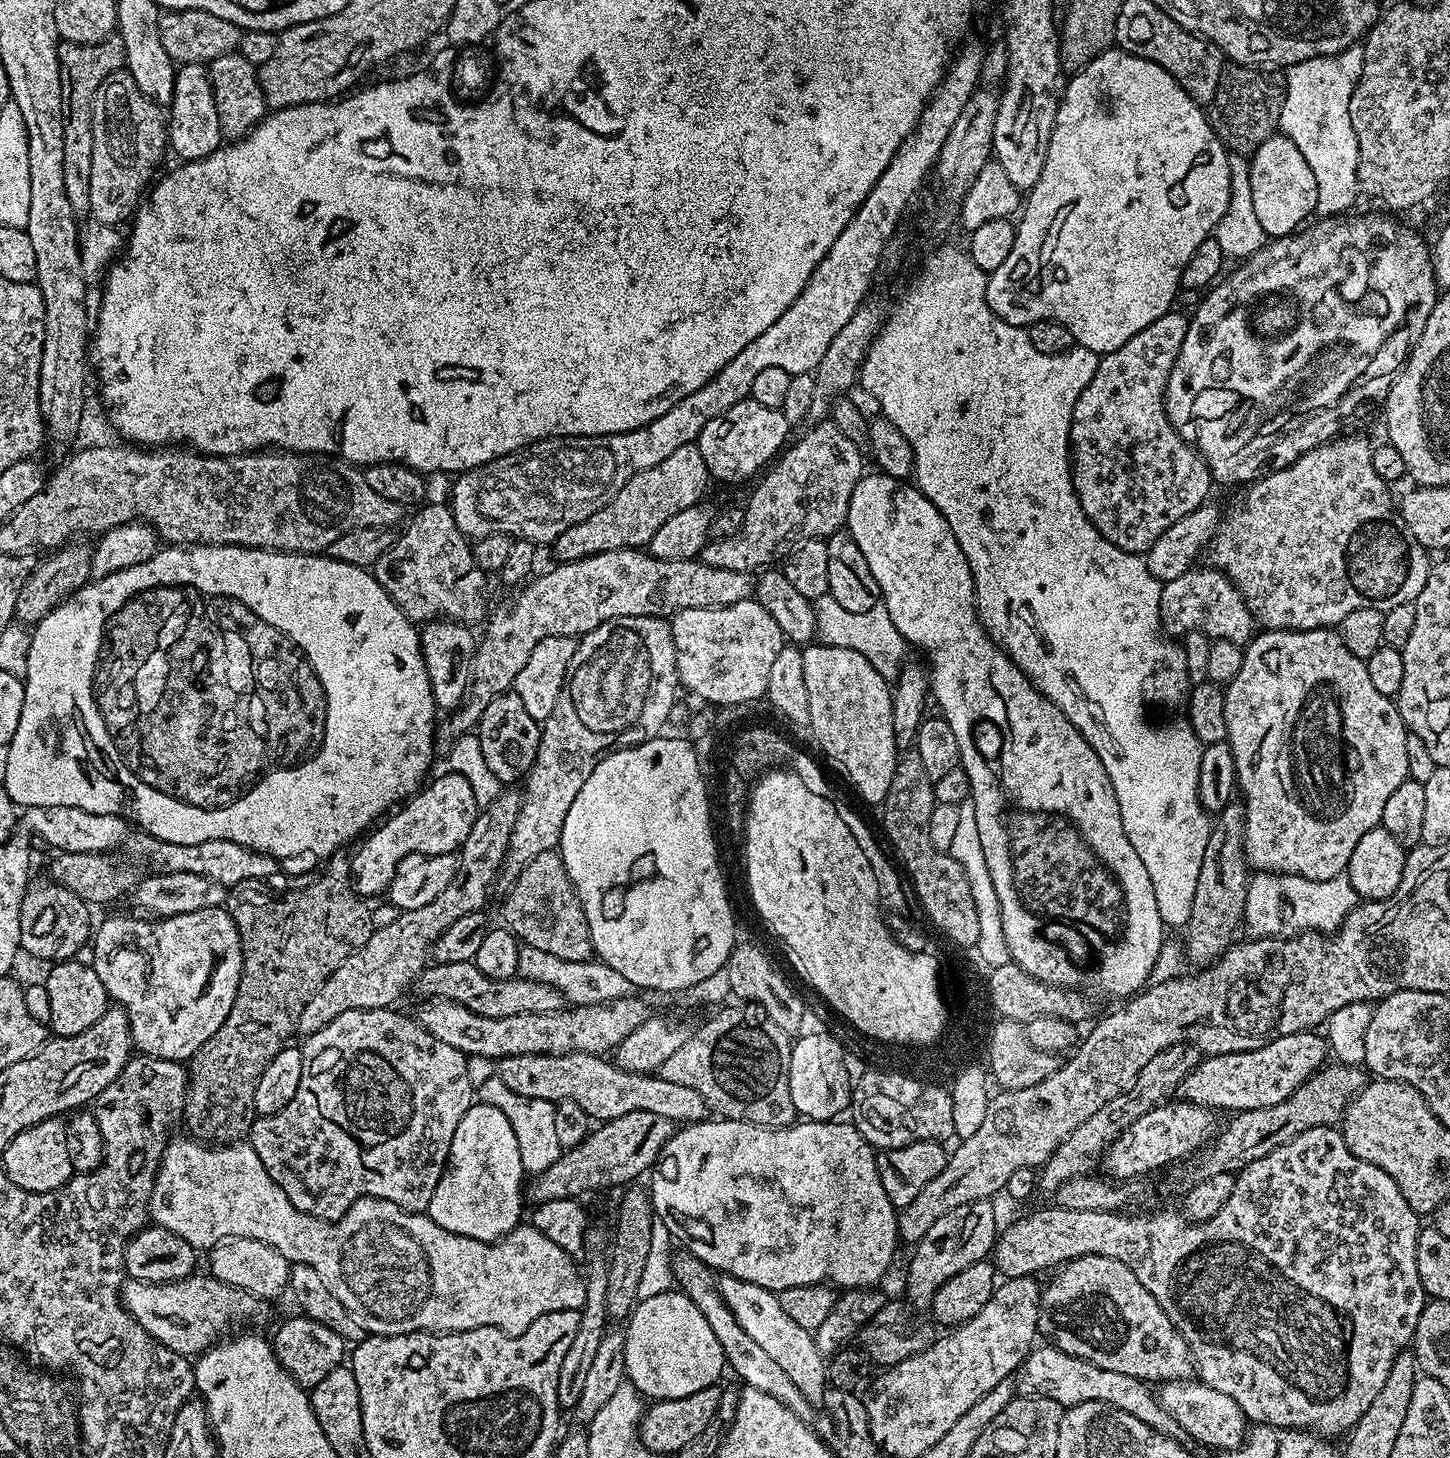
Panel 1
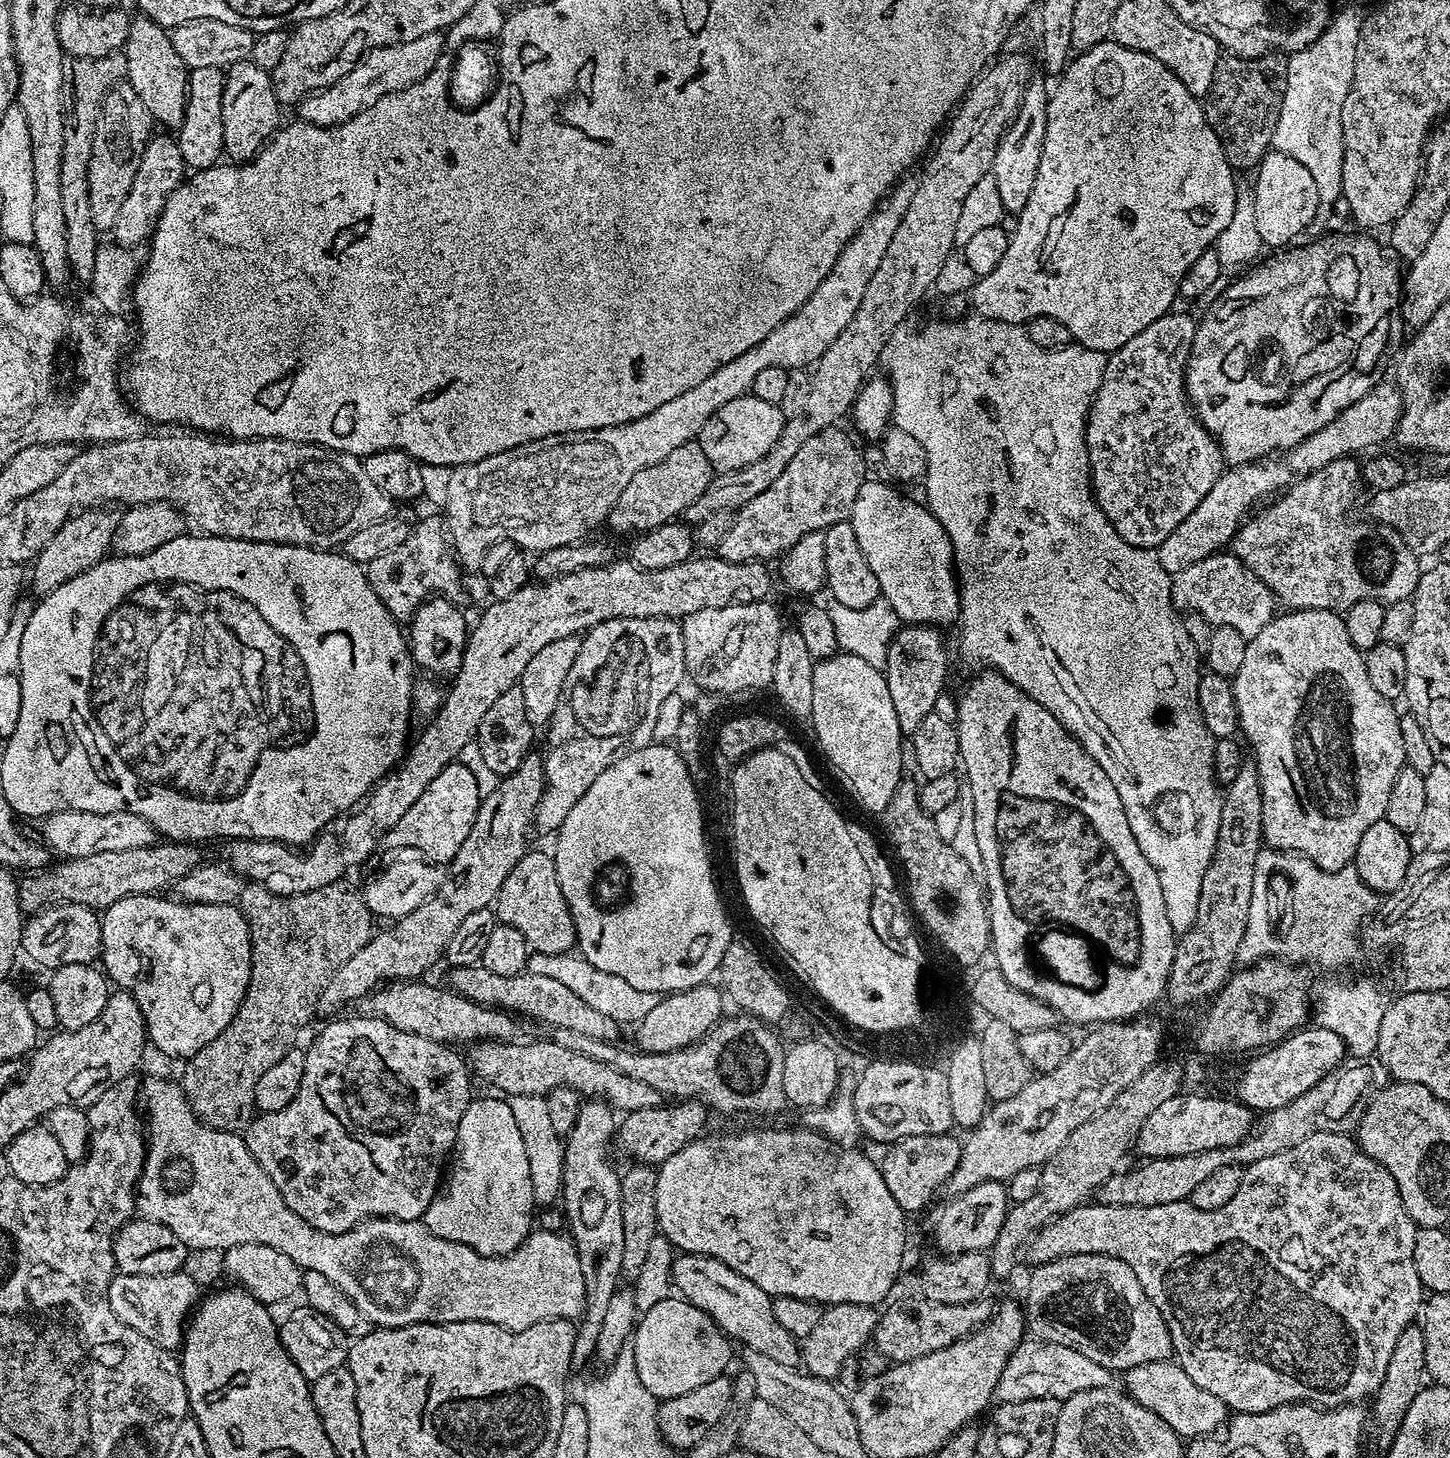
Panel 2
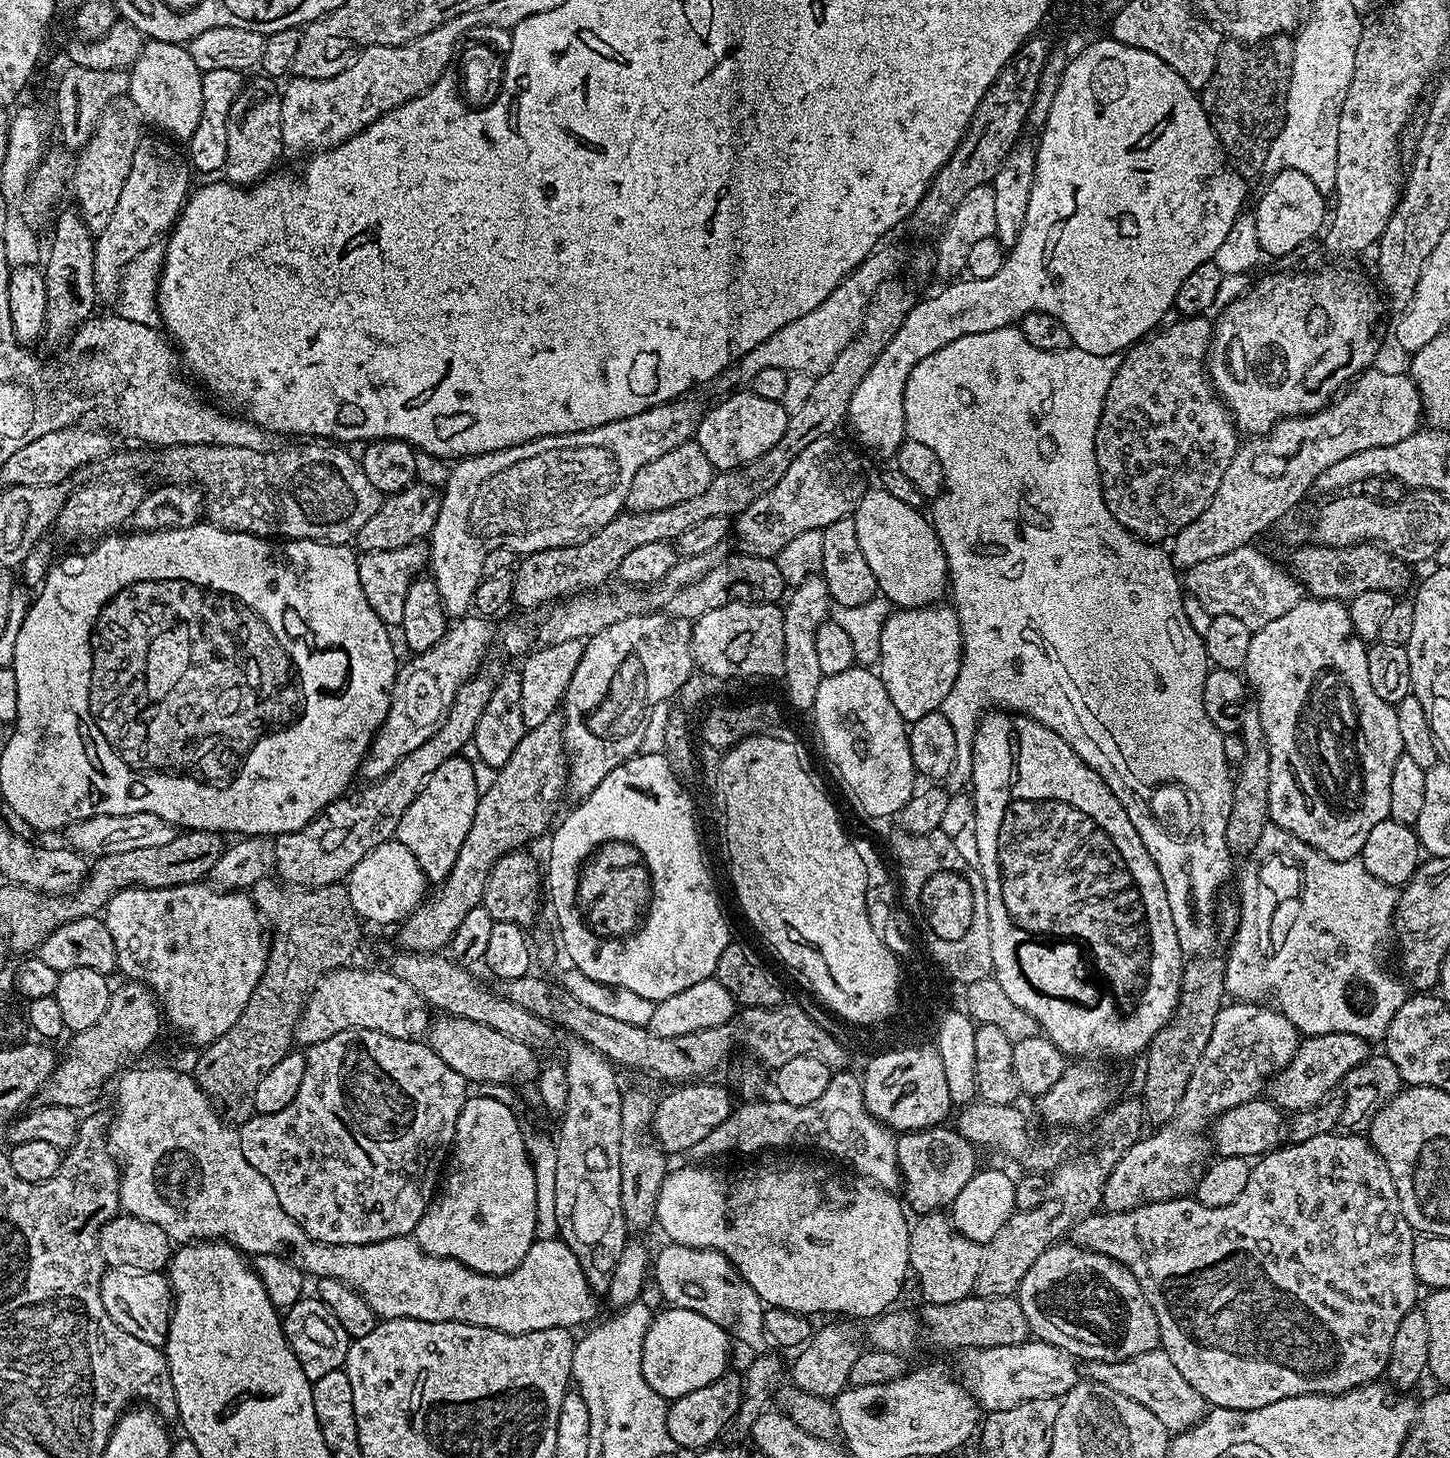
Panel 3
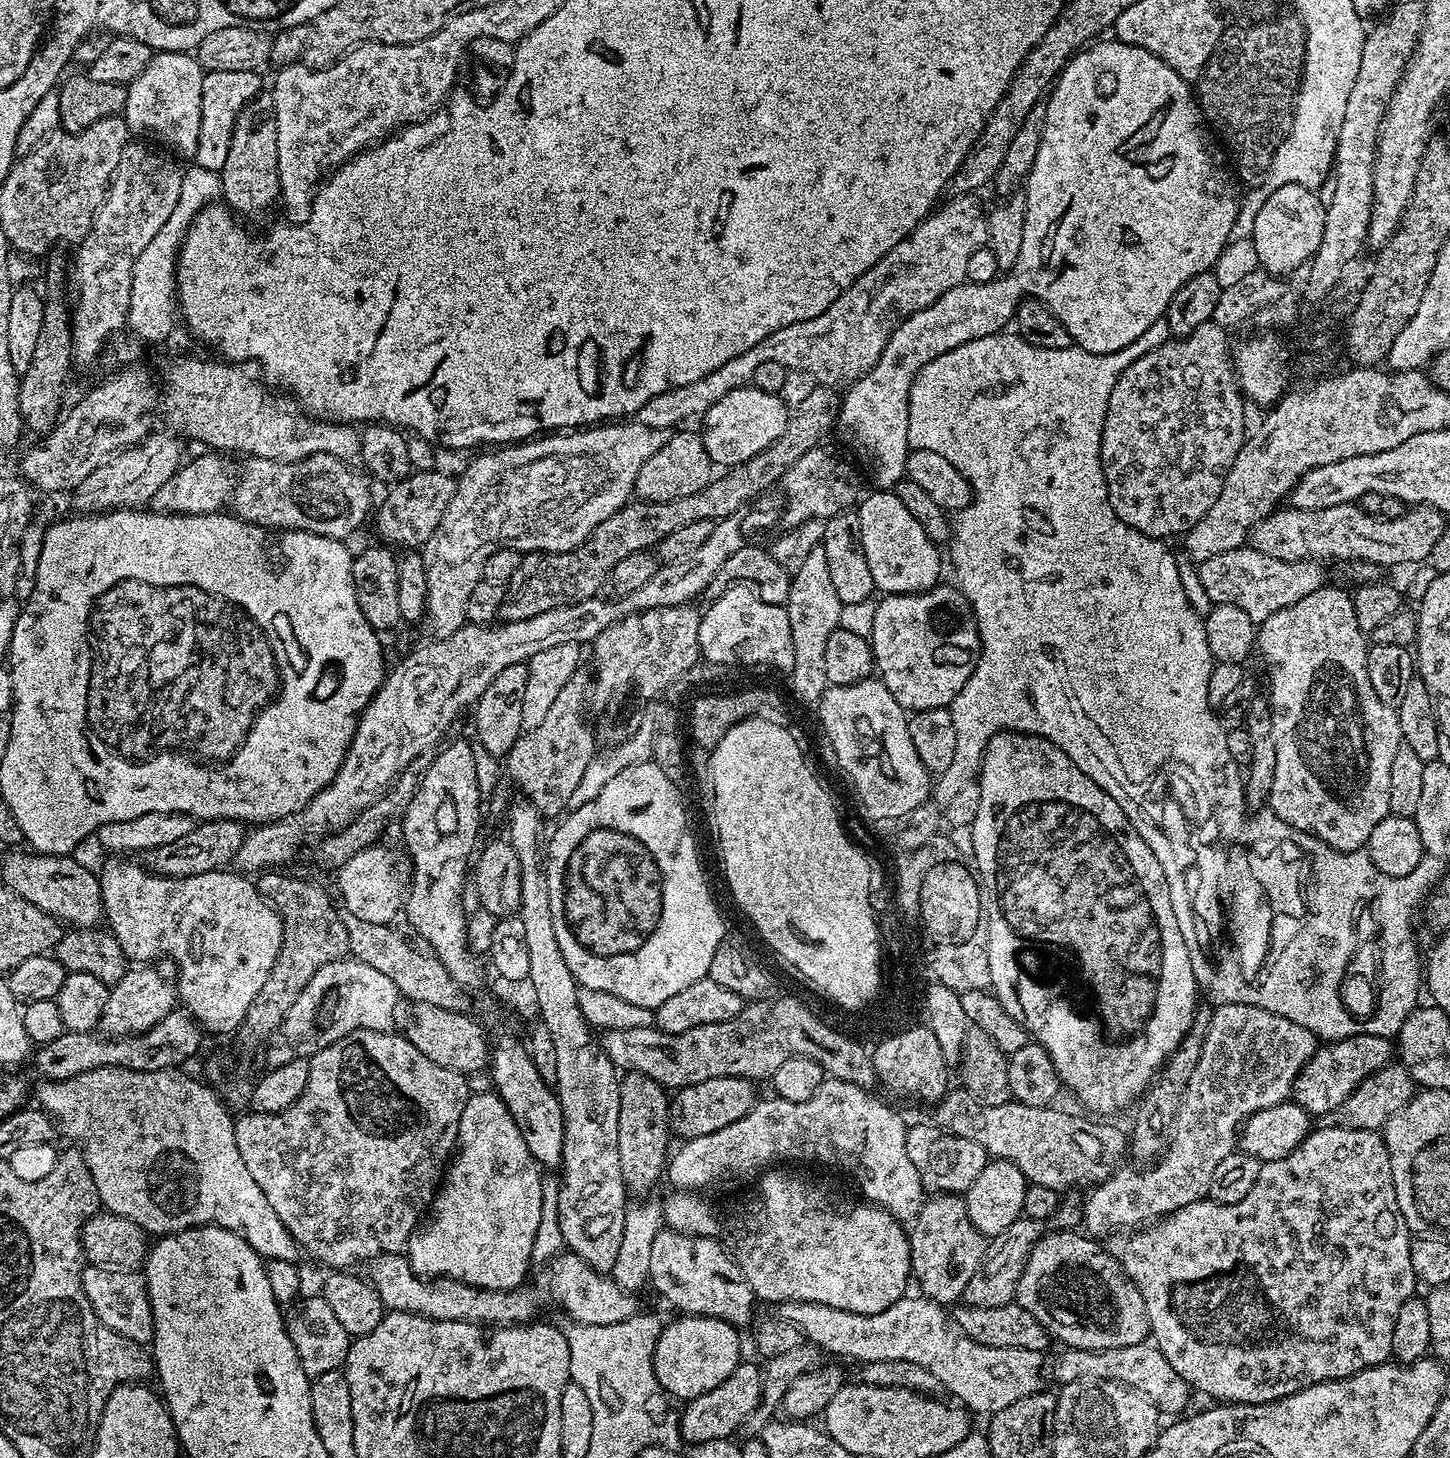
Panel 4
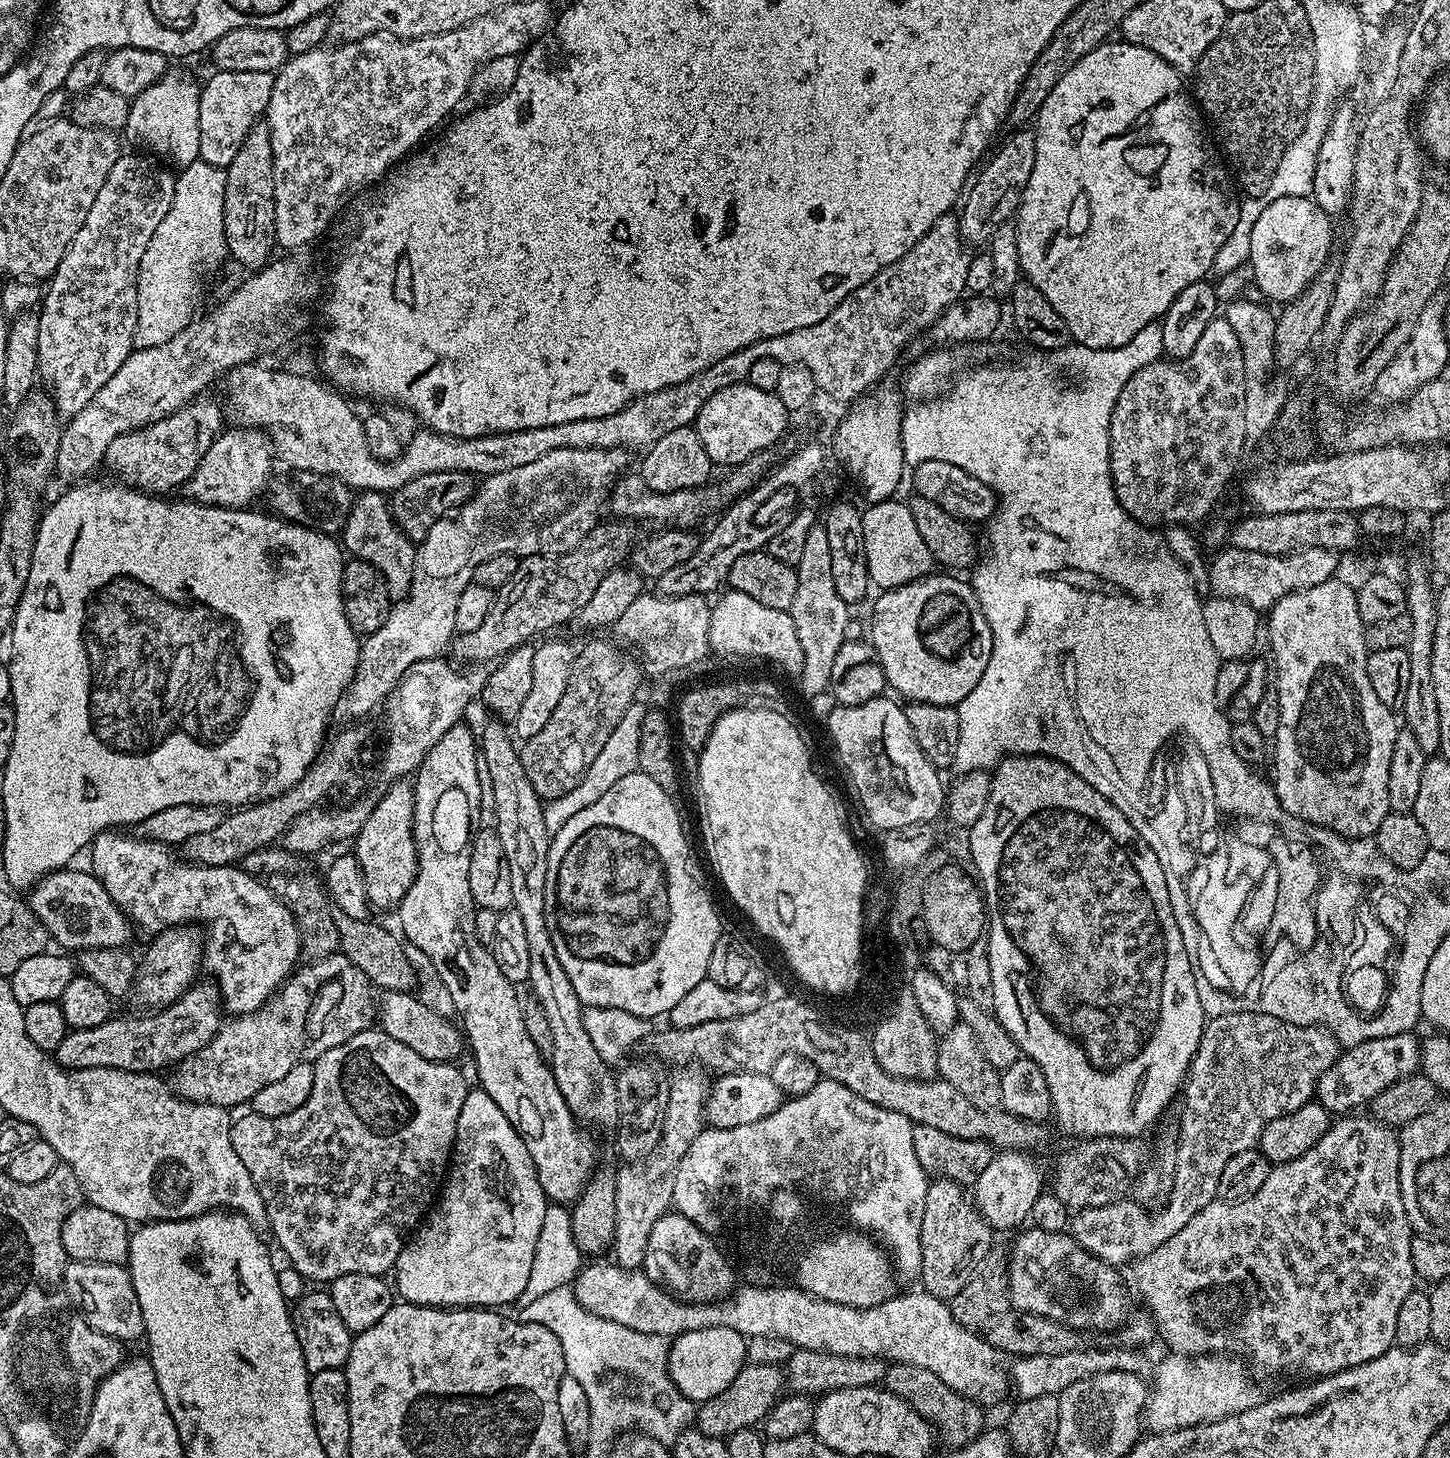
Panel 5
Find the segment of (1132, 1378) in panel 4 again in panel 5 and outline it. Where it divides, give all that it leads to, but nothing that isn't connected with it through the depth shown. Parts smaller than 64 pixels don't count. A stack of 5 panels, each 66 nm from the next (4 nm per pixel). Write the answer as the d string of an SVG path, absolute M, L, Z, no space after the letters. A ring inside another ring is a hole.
M1084 1346L1070 1350L1066 1354L1050 1354L1049 1356L1022 1356L1011 1365L1010 1380L1014 1385L1014 1392L1020 1400L1029 1400L1039 1396L1059 1397L1066 1386L1074 1386L1082 1378L1090 1378L1094 1374L1107 1372L1132 1372L1135 1376L1144 1378L1149 1375L1150 1364L1143 1356L1143 1351L1132 1346L1119 1346L1120 1348L1092 1348L1087 1352Z

